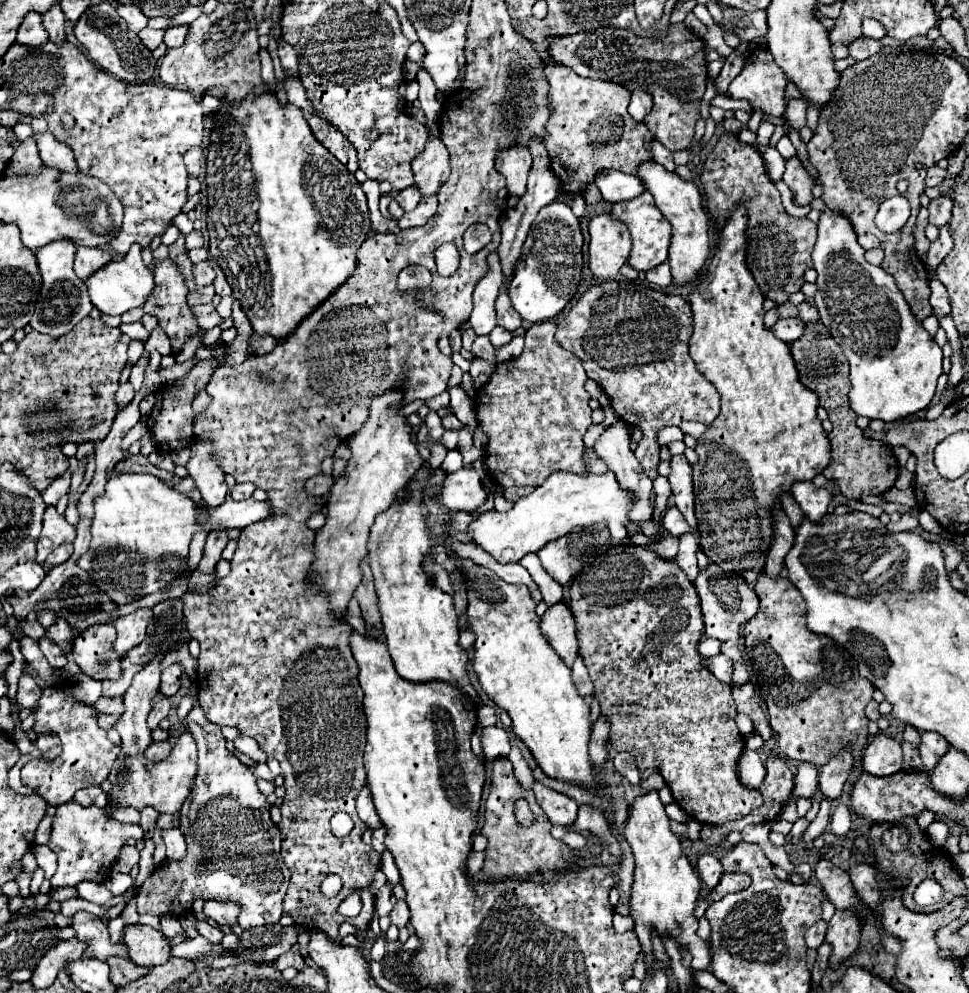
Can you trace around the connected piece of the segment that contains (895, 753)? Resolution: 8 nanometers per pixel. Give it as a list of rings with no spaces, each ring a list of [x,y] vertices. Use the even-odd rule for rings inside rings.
[[[884,733],[870,737],[862,751],[862,769],[870,775],[894,775],[902,769],[902,747]]]

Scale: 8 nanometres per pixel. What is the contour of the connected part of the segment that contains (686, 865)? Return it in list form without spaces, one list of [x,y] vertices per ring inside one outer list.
[[[656,789],[646,791],[632,801],[628,821],[624,823],[624,837],[630,843],[636,859],[630,909],[632,919],[636,921],[634,931],[646,955],[646,965],[652,967],[654,963],[650,941],[650,929],[654,927],[658,933],[674,935],[678,945],[684,945],[692,953],[692,969],[706,971],[710,965],[710,947],[696,935],[698,919],[694,917],[694,903],[700,895],[700,879],[680,847],[680,839],[670,829],[670,817],[666,815],[666,807]]]

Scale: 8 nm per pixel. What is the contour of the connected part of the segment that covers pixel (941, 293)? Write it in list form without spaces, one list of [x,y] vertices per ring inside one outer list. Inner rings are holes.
[[[936,275],[930,279],[930,303],[934,307],[934,313],[936,317],[942,315],[942,313],[950,313],[950,305],[948,305],[948,295],[946,295],[946,289],[942,287],[942,283],[936,279]]]

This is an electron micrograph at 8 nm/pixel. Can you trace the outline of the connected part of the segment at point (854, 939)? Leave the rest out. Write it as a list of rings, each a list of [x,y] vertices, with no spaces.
[[[840,909],[828,921],[826,941],[832,945],[830,965],[838,965],[848,959],[860,941],[860,919],[852,909]]]

